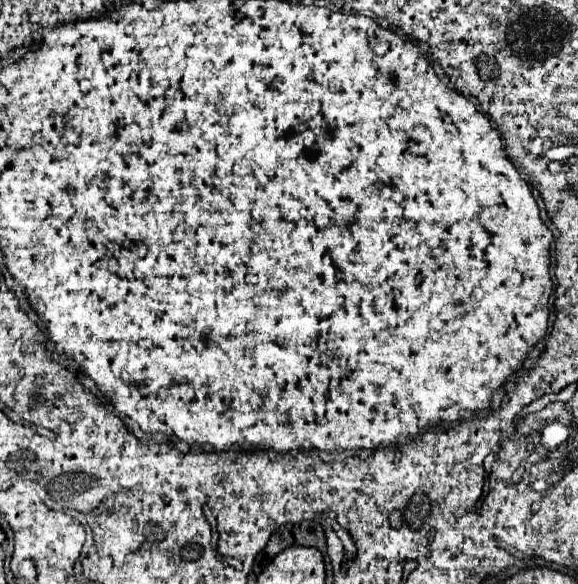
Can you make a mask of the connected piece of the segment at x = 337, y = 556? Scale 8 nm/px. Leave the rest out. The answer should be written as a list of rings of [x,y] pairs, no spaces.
[[[328,524],[328,528],[324,528],[324,530],[326,530],[326,538],[328,538],[328,556],[330,556],[332,564],[342,566],[342,564],[344,564],[344,550],[342,550],[342,544],[340,544],[340,540],[338,540],[338,536],[336,536],[336,532],[332,530],[330,524]]]

